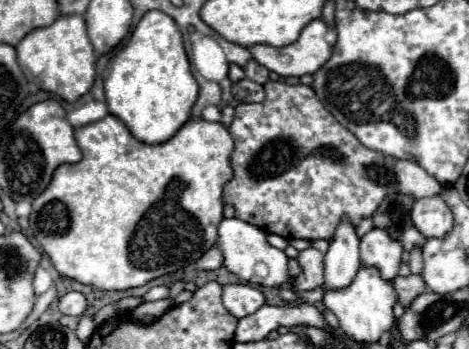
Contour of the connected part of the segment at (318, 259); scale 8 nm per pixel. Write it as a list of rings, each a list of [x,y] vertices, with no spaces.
[[[308,248],[298,254],[298,262],[302,272],[296,278],[294,288],[296,290],[320,288],[324,284],[324,254],[316,248]]]

